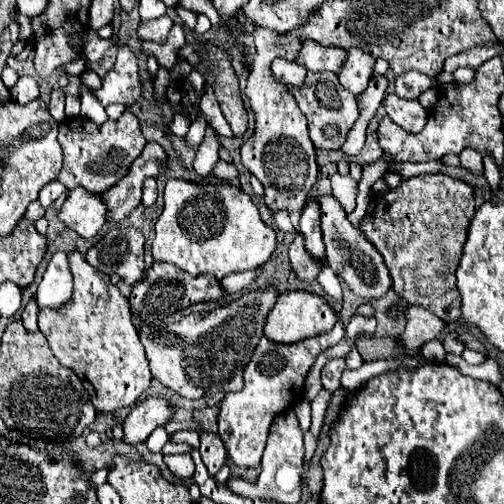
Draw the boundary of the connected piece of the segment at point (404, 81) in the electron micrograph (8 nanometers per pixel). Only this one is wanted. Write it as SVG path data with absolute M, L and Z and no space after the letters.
M407 72L407 74L401 74L397 76L395 80L395 94L401 96L401 98L413 98L413 100L419 100L419 96L427 90L435 86L435 80L427 78L425 74L421 72Z

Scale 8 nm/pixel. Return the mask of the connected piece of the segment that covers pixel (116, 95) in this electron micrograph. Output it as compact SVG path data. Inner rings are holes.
M129 46L119 48L117 60L115 60L111 72L103 78L103 86L99 90L93 90L93 92L97 92L97 98L101 100L101 104L117 102L117 104L123 104L123 106L135 106L143 100L143 84L139 80L139 60Z

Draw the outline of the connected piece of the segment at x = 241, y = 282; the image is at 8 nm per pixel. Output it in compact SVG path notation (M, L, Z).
M259 270L255 272L241 272L241 274L233 274L233 276L225 276L221 280L221 288L225 294L235 294L235 292L241 292L243 288L249 288L251 282L257 278Z

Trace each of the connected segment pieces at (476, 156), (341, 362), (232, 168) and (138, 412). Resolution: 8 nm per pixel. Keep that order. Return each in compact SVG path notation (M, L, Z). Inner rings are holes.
M465 148L465 150L459 154L459 158L461 158L461 164L467 166L469 170L473 170L475 174L481 174L481 172L483 172L483 168L479 168L479 166L481 166L481 154L479 154L477 150Z
M331 358L323 370L321 370L321 382L323 382L323 388L329 390L329 392L335 392L341 384L339 384L339 378L345 370L345 358Z
M219 160L217 162L217 166L213 168L213 174L219 178L219 180L235 180L237 176L239 176L239 170L237 170L237 166L235 164L229 164L229 162L223 162L223 160Z
M145 398L143 402L139 402L131 414L125 418L123 422L123 444L141 444L149 438L149 434L159 428L165 426L171 418L171 406L167 404L165 398Z

